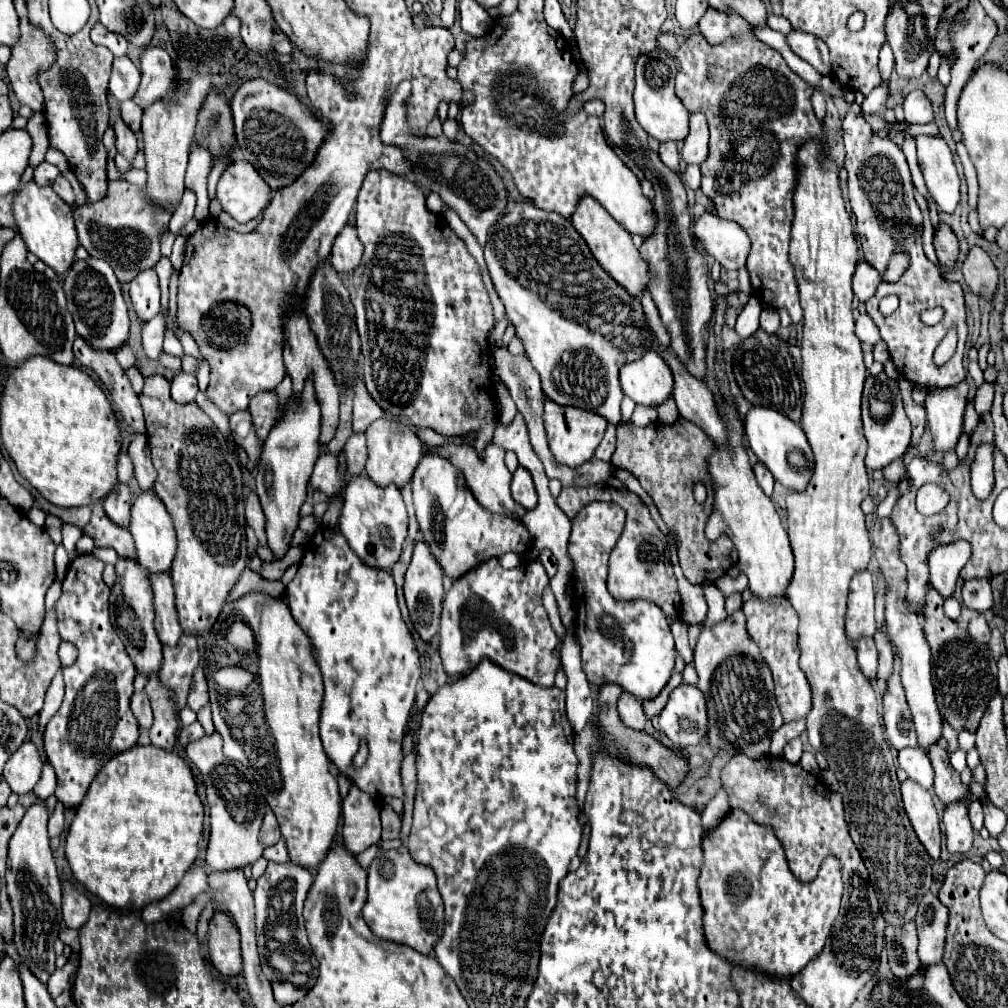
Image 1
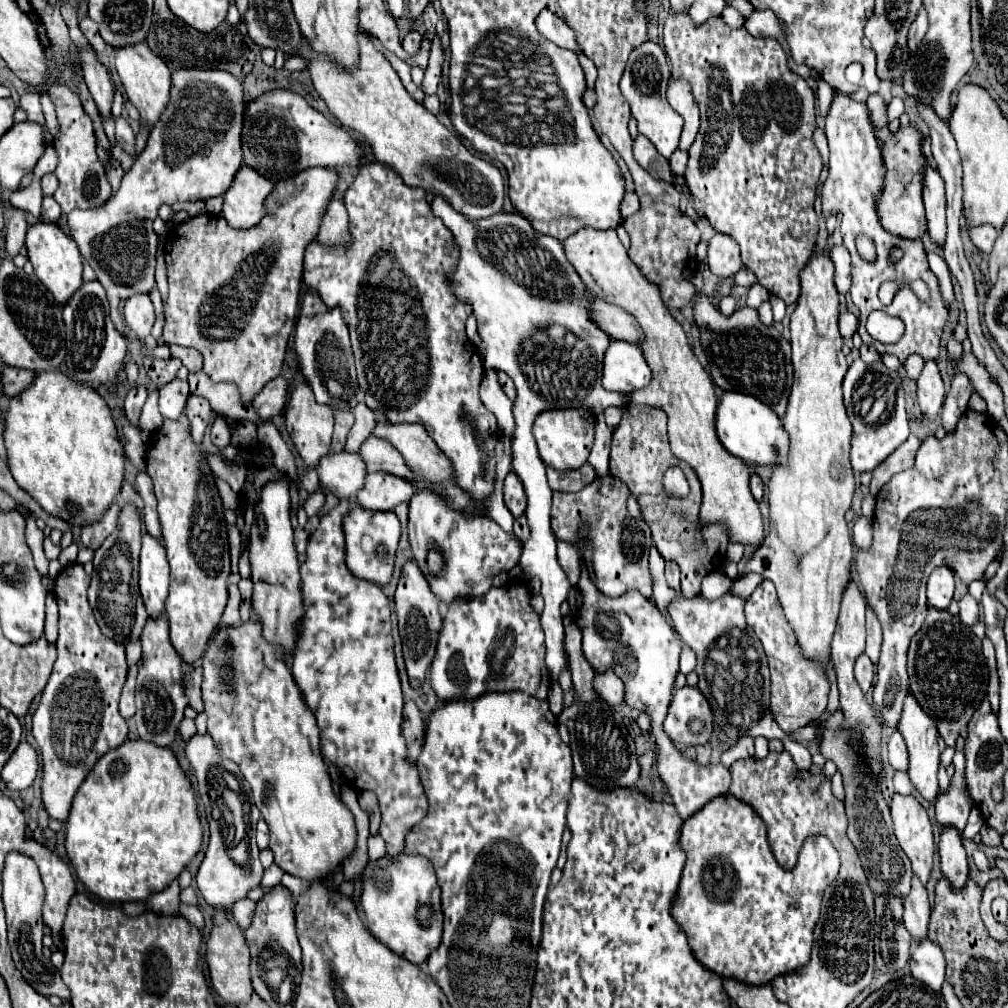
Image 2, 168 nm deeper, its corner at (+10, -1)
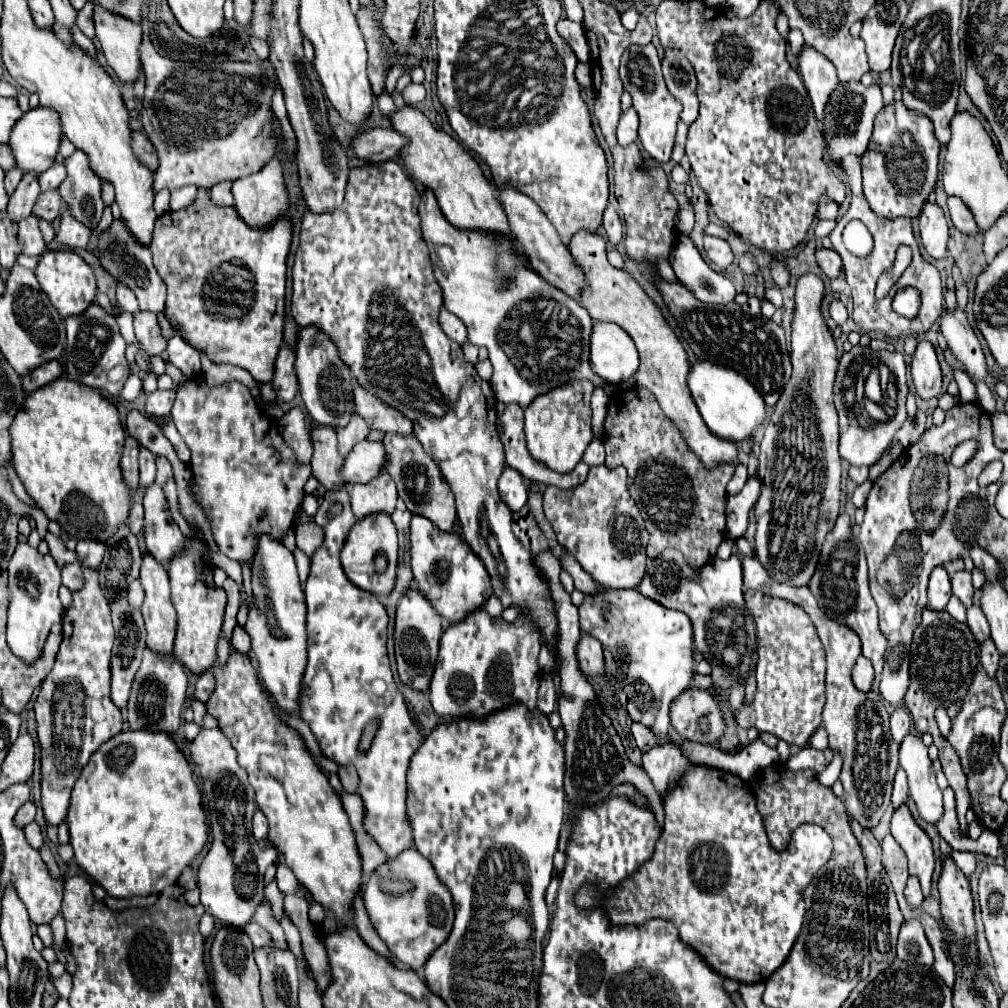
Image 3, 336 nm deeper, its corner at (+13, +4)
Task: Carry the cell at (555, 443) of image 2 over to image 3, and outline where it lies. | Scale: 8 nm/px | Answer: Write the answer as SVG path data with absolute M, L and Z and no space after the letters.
M581 380L573 386L557 388L547 396L539 396L525 410L525 440L529 454L555 472L571 472L593 440L591 430L591 394L593 384Z

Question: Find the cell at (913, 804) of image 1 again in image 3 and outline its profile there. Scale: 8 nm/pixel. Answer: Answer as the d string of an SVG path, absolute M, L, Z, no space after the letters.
M901 804L893 810L891 816L891 836L903 848L909 858L909 874L921 880L923 894L929 896L931 876L935 866L935 856L931 848L931 838L927 832L915 822L907 804Z

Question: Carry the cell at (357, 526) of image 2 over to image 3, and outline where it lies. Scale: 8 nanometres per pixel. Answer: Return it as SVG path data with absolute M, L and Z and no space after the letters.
M371 514L351 526L345 546L341 550L341 564L347 578L361 590L369 590L377 596L385 596L393 590L397 568L397 530L389 514Z

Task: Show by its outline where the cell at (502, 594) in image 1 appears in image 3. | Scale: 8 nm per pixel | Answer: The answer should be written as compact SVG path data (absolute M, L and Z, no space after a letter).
M483 608L469 612L441 636L439 656L429 684L435 712L443 718L483 718L513 702L535 708L541 682L541 670L537 666L539 650L541 638L529 616L505 622L503 618L489 616Z

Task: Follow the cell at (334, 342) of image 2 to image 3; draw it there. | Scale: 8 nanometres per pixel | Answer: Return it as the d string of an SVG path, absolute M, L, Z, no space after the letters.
M305 326L299 330L299 338L295 344L295 372L299 378L301 398L311 418L319 424L327 424L333 428L347 424L355 410L353 376L347 364L341 360L335 340L317 326Z

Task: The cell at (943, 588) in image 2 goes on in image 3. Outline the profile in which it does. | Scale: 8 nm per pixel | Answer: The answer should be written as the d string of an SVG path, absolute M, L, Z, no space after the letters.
M937 566L929 576L929 606L933 610L945 610L949 598L951 598L951 578L943 566Z

